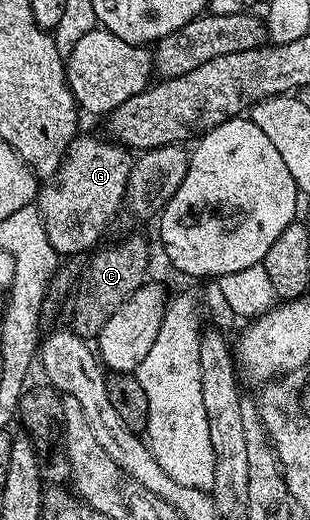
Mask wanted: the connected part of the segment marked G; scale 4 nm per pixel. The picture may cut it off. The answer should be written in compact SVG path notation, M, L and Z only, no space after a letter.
M76 134L58 171L38 188L37 206L49 245L60 257L90 252L125 203L133 155L110 138Z

